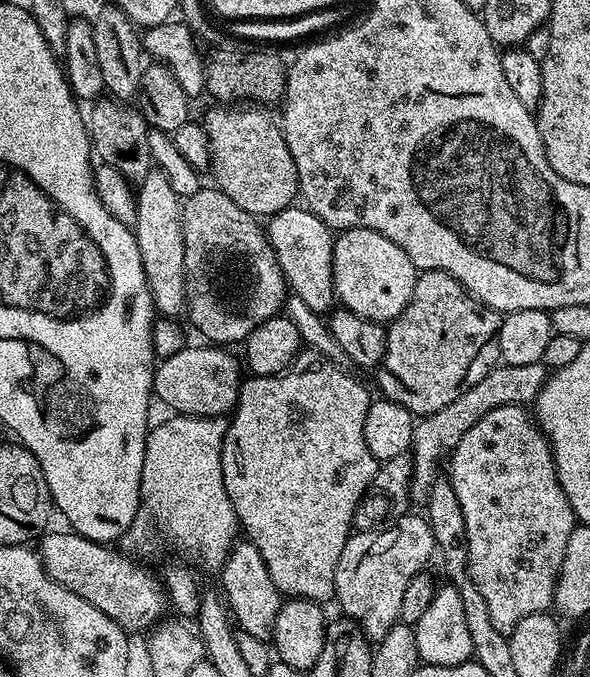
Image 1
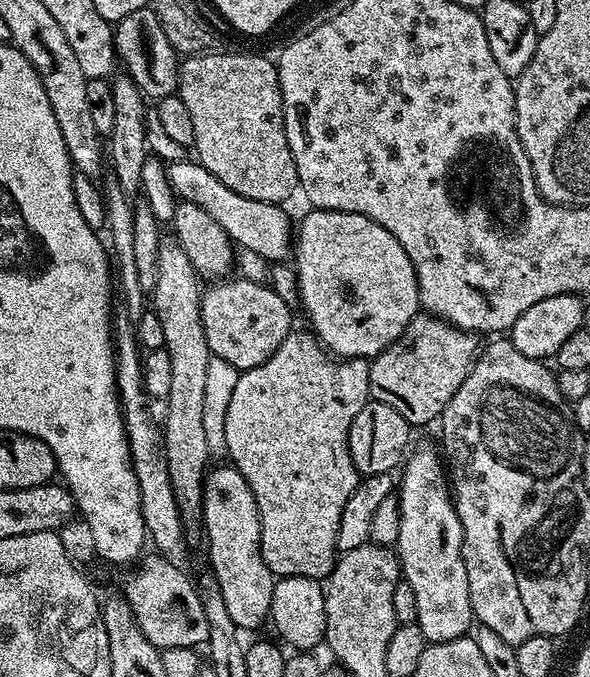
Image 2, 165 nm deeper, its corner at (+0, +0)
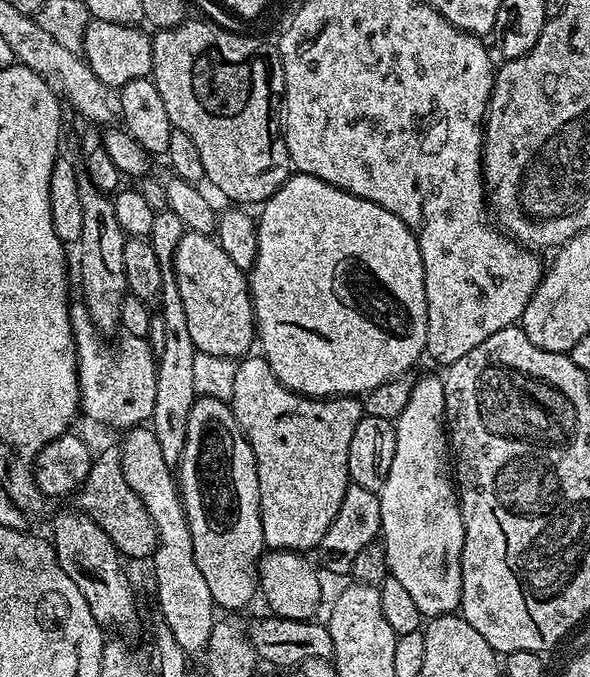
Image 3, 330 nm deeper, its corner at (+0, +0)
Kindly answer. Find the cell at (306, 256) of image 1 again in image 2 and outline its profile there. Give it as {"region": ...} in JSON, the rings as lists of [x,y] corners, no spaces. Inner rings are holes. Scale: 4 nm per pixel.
{"region":[[[185,158],[168,164],[168,177],[170,186],[176,192],[180,200],[194,202],[194,206],[202,206],[218,226],[229,238],[233,245],[246,247],[260,254],[267,262],[284,262],[294,252],[294,220],[287,216],[285,210],[278,204],[267,204],[266,202],[254,202],[254,198],[242,198],[242,194],[234,194],[230,186],[222,186],[214,174],[206,170],[195,159]]]}

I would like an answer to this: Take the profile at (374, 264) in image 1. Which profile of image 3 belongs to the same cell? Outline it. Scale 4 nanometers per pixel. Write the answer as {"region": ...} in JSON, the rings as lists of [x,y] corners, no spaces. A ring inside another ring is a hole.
{"region":[[[293,174],[269,200],[264,201],[258,212],[256,229],[258,230],[258,258],[248,276],[248,288],[252,291],[252,309],[256,315],[258,348],[283,388],[313,398],[334,396],[360,398],[386,382],[401,379],[419,362],[420,355],[422,357],[425,355],[428,319],[422,254],[415,232],[409,230],[406,222],[402,222],[402,218],[390,214],[390,210],[382,210],[382,206],[366,198],[358,198],[338,186],[330,186],[330,182],[322,182],[313,176]]]}

